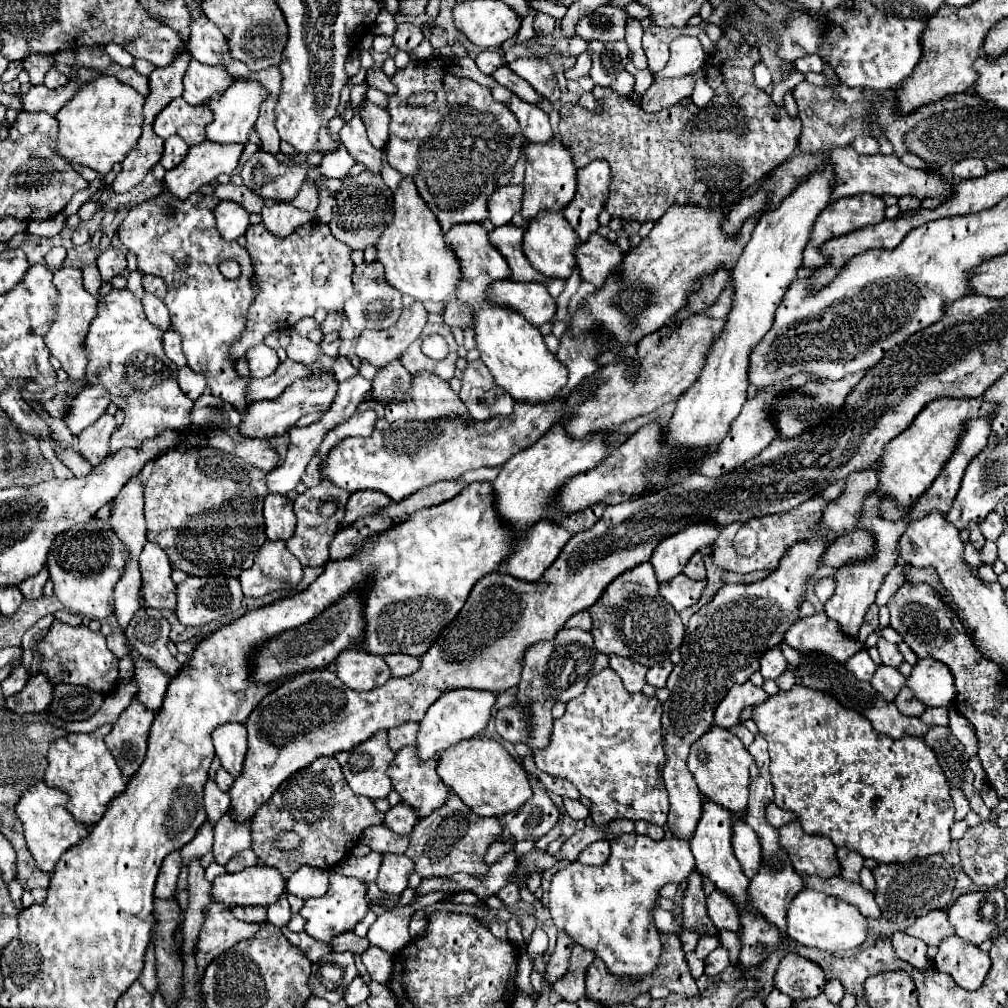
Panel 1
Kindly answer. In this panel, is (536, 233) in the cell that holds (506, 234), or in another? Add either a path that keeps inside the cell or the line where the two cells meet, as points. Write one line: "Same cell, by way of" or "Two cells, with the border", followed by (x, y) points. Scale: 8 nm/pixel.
Two cells, with the border (526, 227), (523, 251), (532, 268), (542, 273), (545, 277), (565, 282)

